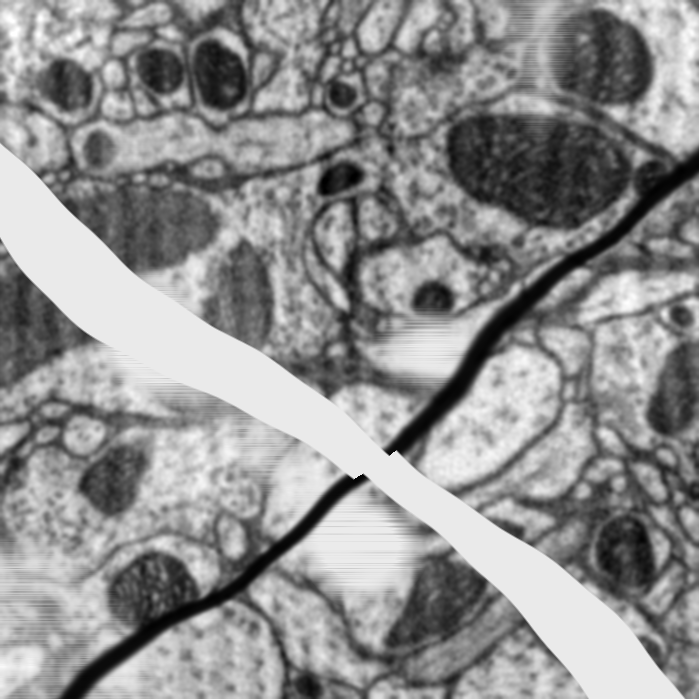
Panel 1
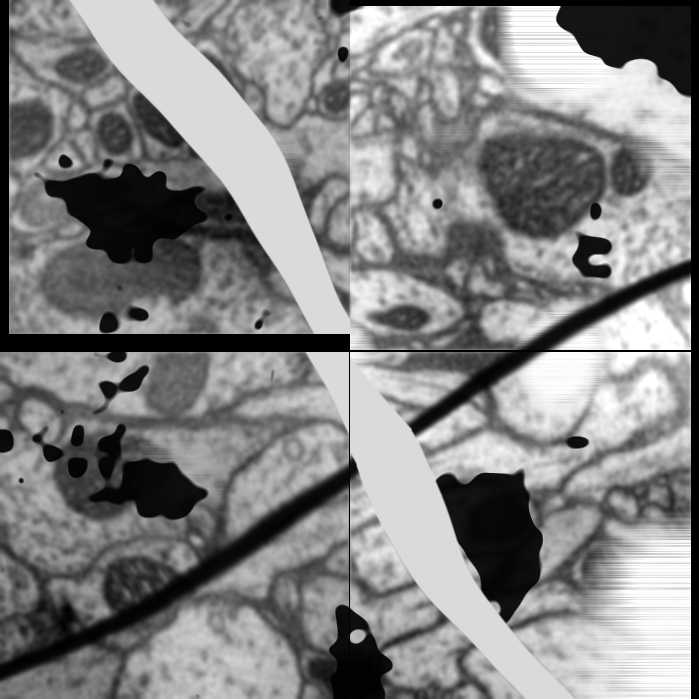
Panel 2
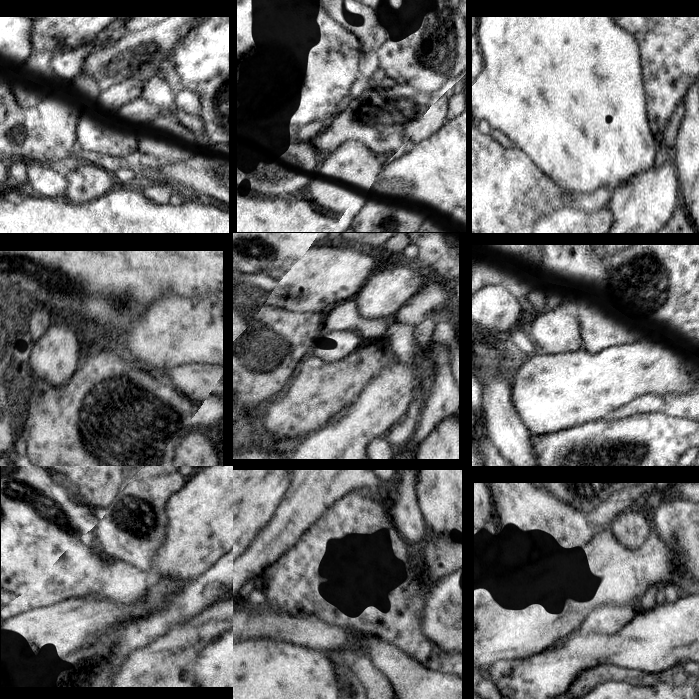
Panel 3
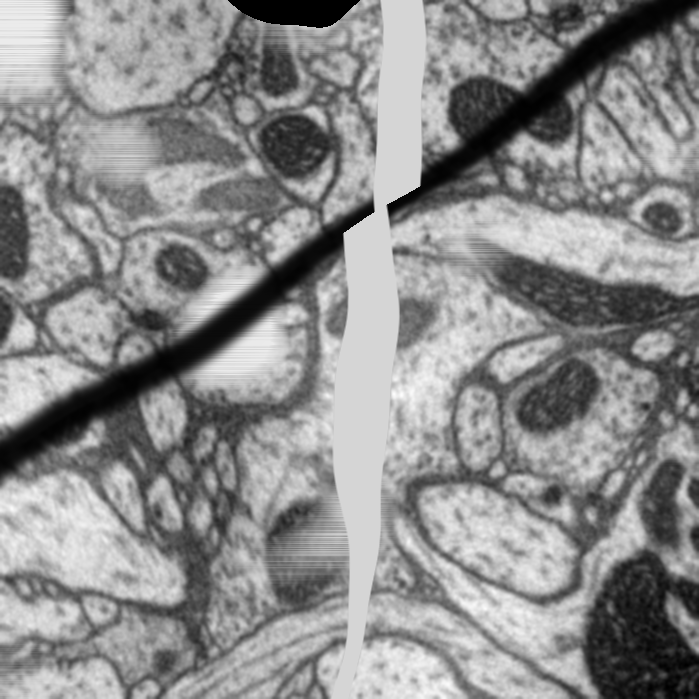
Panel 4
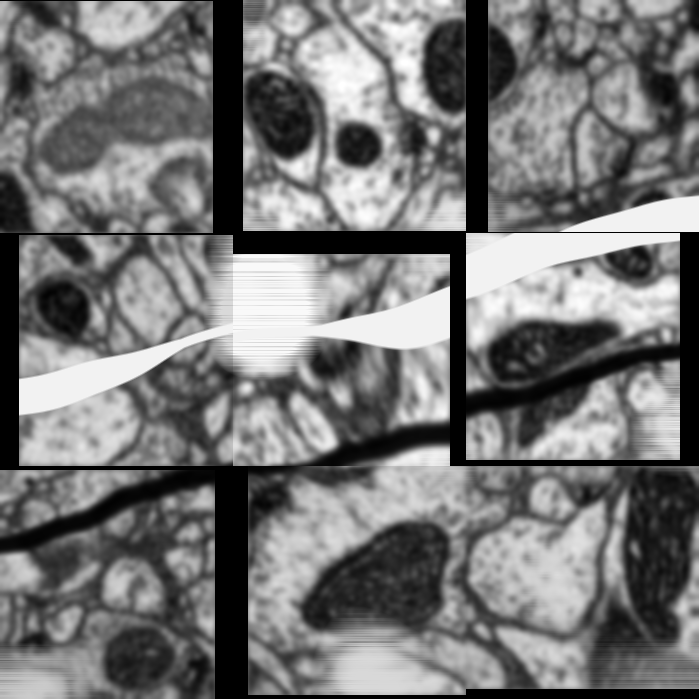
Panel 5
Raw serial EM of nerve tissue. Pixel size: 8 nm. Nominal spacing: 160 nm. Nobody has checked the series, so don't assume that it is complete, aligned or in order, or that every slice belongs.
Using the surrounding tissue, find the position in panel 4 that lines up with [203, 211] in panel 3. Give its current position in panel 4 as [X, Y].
[515, 196]

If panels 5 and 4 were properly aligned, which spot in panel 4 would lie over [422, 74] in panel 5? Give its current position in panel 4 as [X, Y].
[443, 119]

